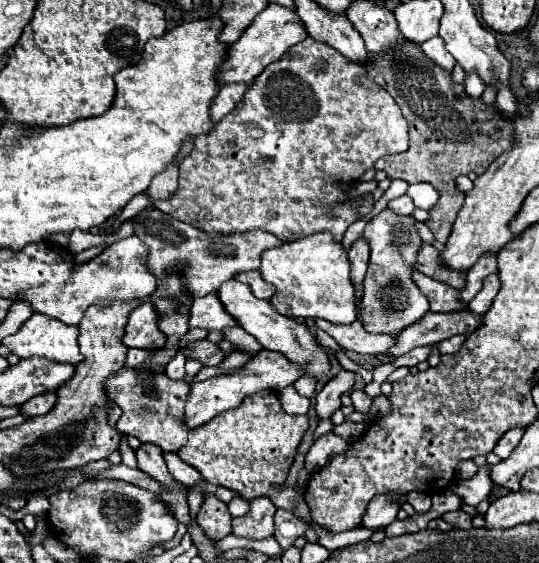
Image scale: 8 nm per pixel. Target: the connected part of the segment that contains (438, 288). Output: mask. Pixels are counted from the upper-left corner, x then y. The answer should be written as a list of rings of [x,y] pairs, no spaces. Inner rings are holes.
[[[415,271],[411,275],[413,283],[421,287],[423,295],[427,295],[429,299],[429,305],[431,305],[431,311],[459,311],[461,309],[461,301],[459,301],[459,291],[449,287],[447,283],[441,283],[441,281],[435,281],[419,271]]]

